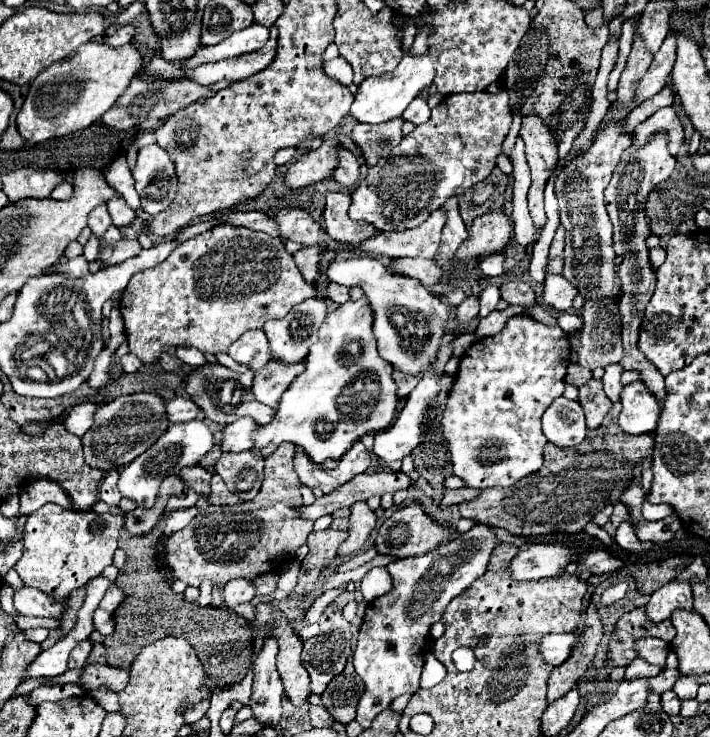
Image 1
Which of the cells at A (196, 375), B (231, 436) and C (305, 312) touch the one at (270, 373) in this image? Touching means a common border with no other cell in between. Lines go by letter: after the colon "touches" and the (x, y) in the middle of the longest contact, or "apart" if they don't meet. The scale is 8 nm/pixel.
A: touches (255, 396)
B: apart
C: touches (285, 364)

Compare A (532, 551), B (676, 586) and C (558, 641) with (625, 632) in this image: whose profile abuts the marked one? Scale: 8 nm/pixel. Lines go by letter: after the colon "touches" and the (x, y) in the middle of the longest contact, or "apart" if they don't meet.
A: apart
B: touches (651, 620)
C: apart

